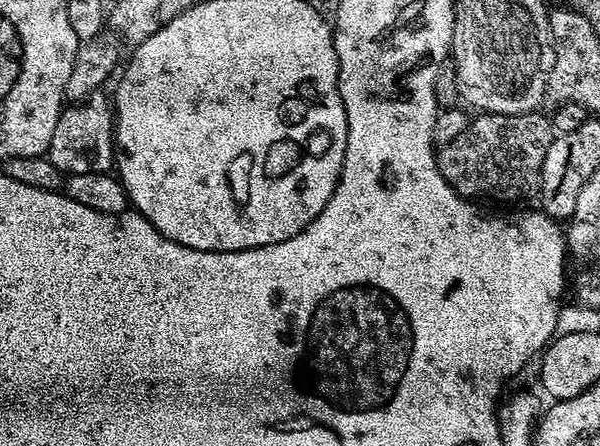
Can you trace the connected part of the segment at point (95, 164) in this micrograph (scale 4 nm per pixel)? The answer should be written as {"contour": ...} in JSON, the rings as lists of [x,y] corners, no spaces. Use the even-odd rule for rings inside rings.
{"contour":[[[95,92],[81,104],[70,104],[56,120],[56,132],[52,132],[52,144],[48,157],[63,175],[96,172],[109,174],[116,166],[116,143],[114,124],[116,115],[109,97]]]}

